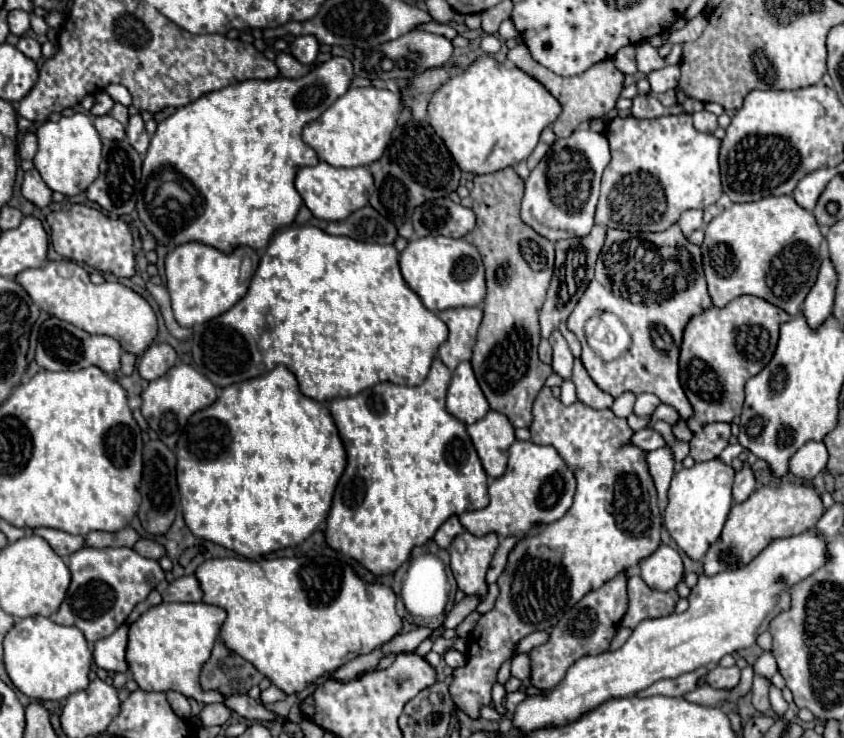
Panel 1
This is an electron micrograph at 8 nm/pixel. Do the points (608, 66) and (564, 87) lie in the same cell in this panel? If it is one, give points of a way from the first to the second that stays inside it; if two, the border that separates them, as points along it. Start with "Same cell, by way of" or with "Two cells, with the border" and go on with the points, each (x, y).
Same cell, by way of (586, 80)

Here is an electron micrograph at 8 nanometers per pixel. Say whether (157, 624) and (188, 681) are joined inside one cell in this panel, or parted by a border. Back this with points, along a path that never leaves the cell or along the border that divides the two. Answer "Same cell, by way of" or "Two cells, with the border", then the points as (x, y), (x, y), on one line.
Same cell, by way of (157, 649)

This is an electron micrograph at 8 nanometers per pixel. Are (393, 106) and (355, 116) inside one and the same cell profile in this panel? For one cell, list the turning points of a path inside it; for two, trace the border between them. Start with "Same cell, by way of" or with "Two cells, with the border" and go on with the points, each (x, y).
Same cell, by way of (374, 115), (354, 119)

